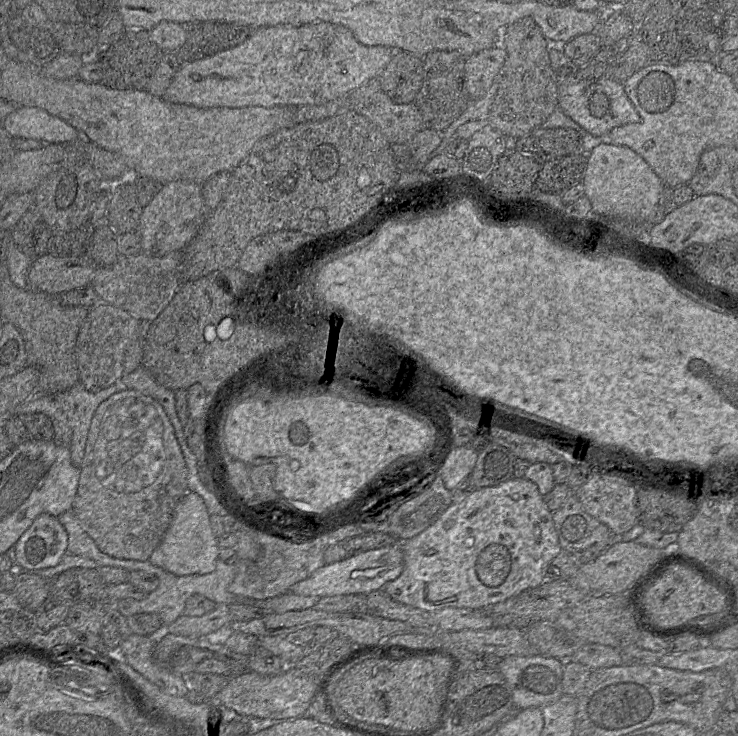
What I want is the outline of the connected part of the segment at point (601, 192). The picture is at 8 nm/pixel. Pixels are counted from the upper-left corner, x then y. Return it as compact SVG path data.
M605 141L587 154L587 167L582 183L594 215L605 219L623 219L656 223L656 208L664 189L661 179L646 161L632 149Z

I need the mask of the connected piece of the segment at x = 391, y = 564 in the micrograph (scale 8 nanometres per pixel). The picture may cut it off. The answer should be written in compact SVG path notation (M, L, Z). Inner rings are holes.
M401 544L387 545L368 550L352 557L325 564L309 577L294 584L290 592L303 596L336 596L348 594L369 594L383 589L384 585L396 579L404 569L404 556Z

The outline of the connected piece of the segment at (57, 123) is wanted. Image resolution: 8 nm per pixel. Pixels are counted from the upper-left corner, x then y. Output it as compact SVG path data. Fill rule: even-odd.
M17 107L2 122L13 138L35 139L49 144L77 141L79 131L57 116L36 107Z

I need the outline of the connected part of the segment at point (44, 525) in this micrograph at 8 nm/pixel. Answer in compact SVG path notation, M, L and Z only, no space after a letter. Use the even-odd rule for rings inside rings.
M43 513L14 545L14 568L39 570L58 565L68 550L68 533L58 517Z

